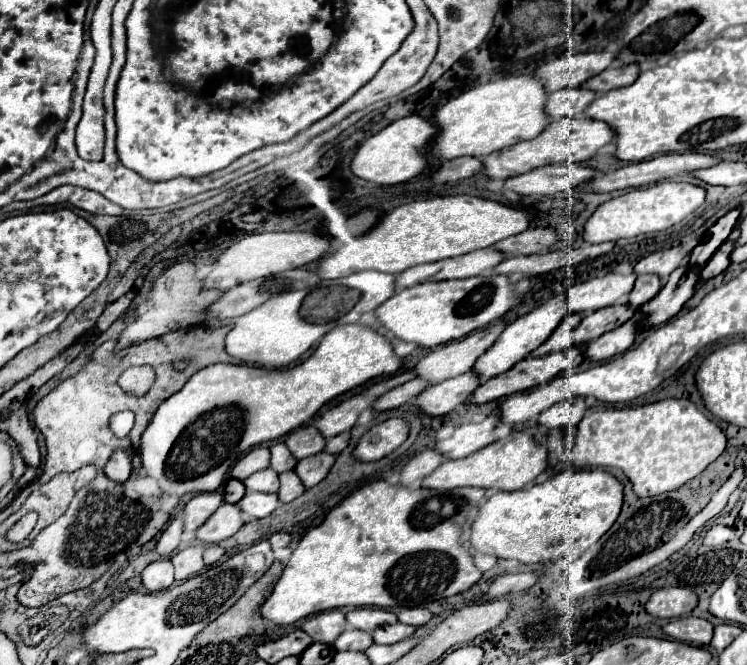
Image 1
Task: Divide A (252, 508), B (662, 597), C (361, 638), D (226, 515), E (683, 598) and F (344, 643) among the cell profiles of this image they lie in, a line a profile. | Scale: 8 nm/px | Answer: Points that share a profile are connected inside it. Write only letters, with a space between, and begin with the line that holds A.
A
B E
C F
D

